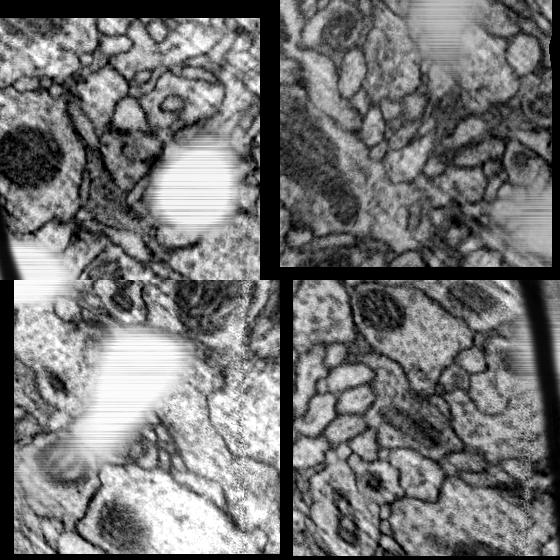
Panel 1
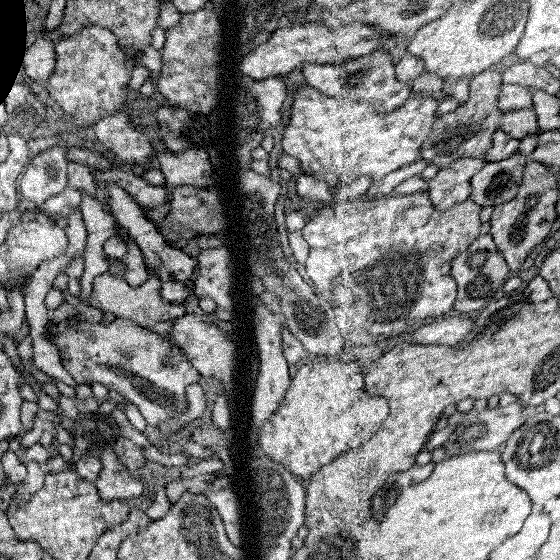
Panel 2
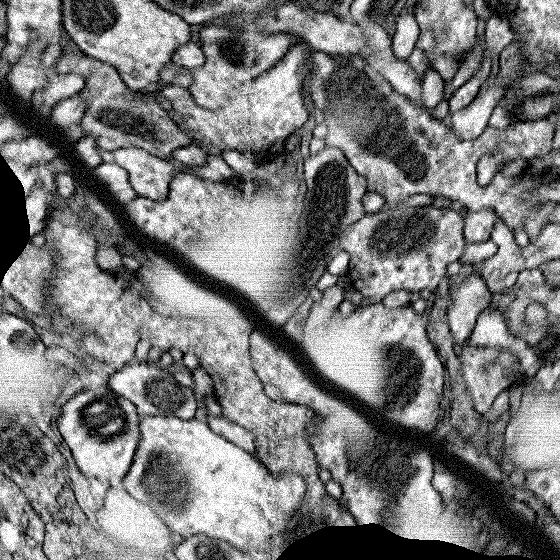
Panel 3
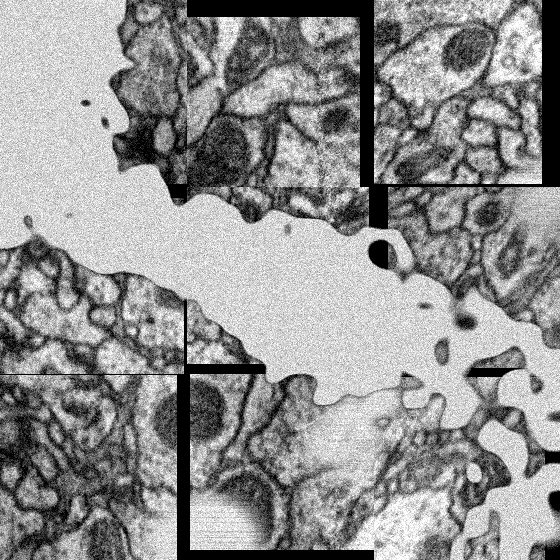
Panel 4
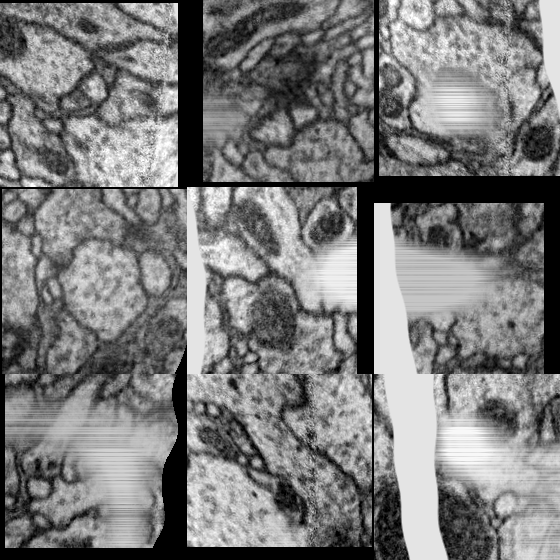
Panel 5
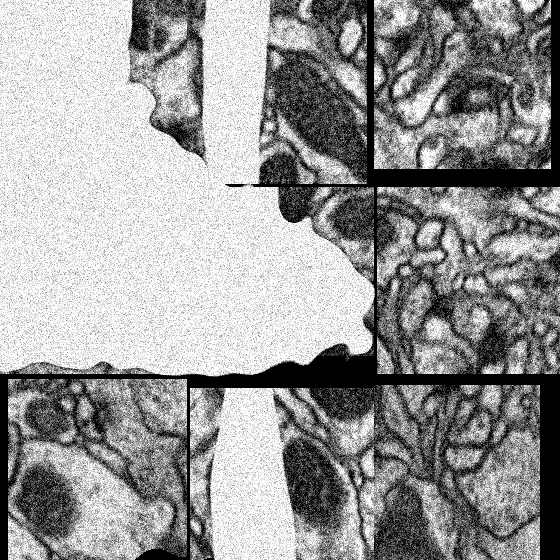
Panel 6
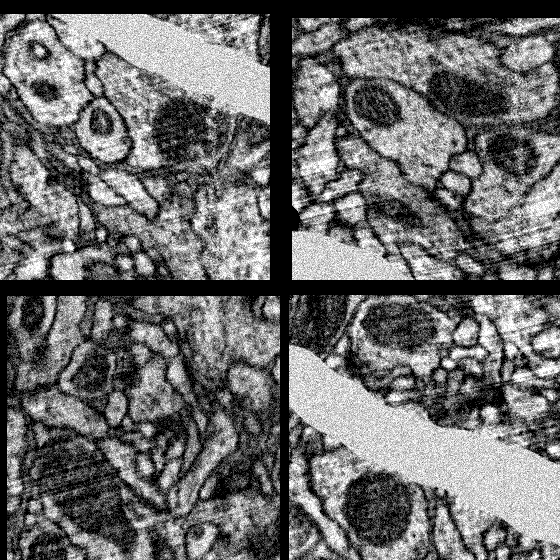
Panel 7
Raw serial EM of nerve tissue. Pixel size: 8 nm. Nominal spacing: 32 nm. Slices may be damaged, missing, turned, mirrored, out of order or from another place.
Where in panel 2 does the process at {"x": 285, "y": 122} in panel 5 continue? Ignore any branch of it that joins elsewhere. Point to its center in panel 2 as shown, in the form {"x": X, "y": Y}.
{"x": 114, "y": 482}

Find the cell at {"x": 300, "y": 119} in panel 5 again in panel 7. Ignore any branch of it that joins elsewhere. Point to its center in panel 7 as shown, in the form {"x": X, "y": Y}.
{"x": 544, "y": 558}

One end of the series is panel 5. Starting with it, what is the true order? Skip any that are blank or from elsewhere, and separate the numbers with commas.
5, 2, 4, 1, 3, 6, 7

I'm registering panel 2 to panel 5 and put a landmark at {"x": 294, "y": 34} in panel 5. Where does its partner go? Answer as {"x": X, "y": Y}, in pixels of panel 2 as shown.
{"x": 95, "y": 388}

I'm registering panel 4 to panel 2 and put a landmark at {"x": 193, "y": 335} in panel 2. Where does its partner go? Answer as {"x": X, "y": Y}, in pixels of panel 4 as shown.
{"x": 118, "y": 359}

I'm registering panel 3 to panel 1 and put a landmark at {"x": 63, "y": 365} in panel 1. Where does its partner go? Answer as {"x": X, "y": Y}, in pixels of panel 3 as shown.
{"x": 100, "y": 315}

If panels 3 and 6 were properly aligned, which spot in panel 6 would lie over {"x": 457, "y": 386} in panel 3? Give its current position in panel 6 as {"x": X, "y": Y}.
{"x": 388, "y": 389}

